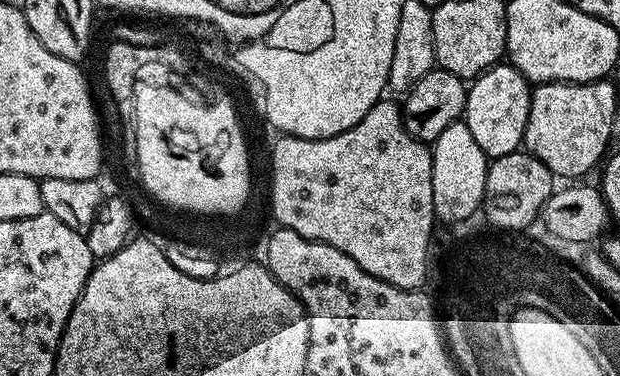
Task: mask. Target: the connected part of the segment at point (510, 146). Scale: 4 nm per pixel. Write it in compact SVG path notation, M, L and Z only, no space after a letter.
M506 61L499 62L469 84L466 93L464 122L472 133L472 137L476 137L476 145L480 145L480 149L490 159L499 159L523 146L526 138L526 126L528 125L531 90L532 87L528 80Z

